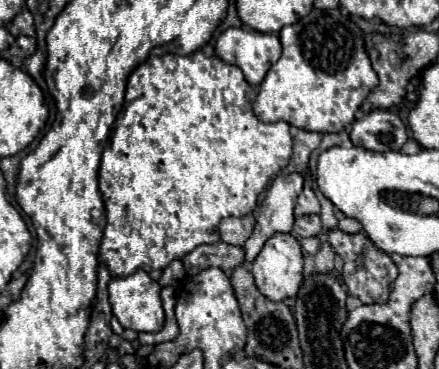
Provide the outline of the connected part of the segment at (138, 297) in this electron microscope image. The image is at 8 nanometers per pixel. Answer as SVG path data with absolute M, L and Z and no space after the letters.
M136 270L130 276L114 278L108 286L110 292L110 304L114 316L120 320L124 328L136 330L136 332L158 332L164 326L164 308L160 300L160 284L148 276L144 270Z

